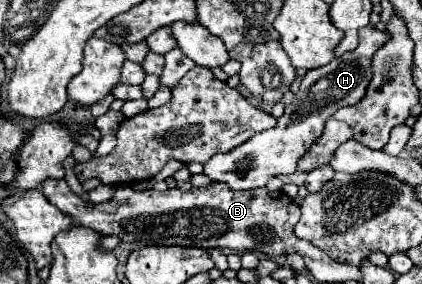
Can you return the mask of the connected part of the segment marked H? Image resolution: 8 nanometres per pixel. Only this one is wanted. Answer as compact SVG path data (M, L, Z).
M366 25L358 31L358 47L342 57L336 57L330 65L306 71L300 91L294 101L286 105L284 115L278 119L278 125L256 133L252 139L242 143L238 149L232 149L226 155L218 155L204 165L204 175L212 181L230 185L230 189L258 189L276 175L290 175L296 171L298 161L308 153L308 149L320 139L324 123L340 109L356 105L364 95L372 79L372 57L374 53L390 41L390 33L378 31L372 25Z

